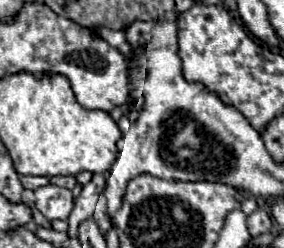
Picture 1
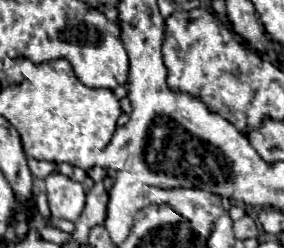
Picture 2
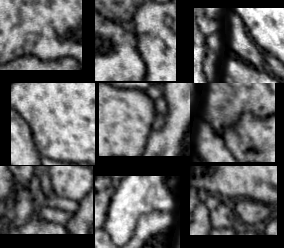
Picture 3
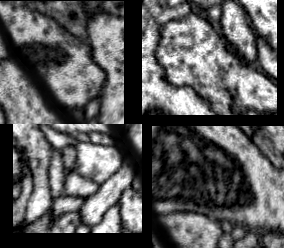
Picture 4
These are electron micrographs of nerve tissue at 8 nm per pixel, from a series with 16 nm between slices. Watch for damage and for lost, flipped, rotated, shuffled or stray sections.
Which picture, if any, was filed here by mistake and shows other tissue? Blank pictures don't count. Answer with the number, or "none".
none

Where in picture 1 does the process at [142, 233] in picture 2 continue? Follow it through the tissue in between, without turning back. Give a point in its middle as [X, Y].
[168, 226]

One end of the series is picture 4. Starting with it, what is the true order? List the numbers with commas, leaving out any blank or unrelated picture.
4, 3, 2, 1

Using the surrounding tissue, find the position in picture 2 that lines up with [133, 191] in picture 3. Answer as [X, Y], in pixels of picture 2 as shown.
[130, 185]

